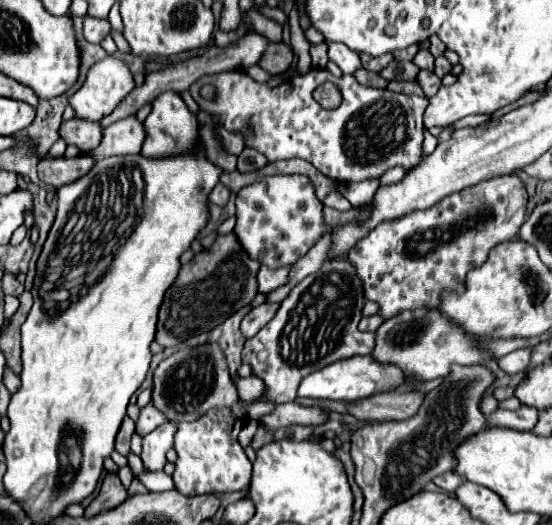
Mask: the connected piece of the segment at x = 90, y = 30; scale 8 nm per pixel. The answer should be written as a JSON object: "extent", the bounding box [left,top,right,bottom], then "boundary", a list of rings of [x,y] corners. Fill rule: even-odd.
{"extent":[82,18,110,44],"boundary":[[[84,18],[84,26],[82,26],[82,34],[88,42],[92,44],[100,44],[102,38],[106,38],[110,34],[110,22],[108,20],[98,20],[98,18]]]}

